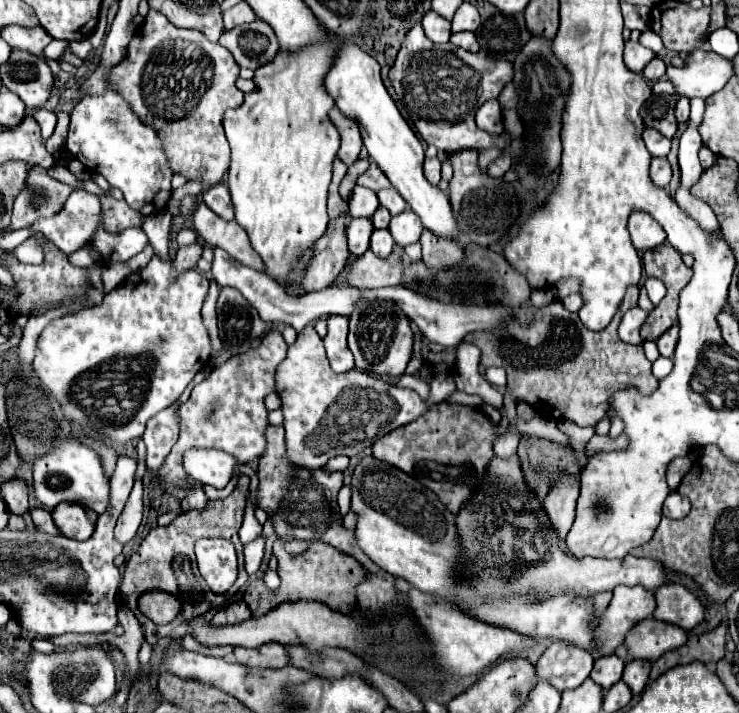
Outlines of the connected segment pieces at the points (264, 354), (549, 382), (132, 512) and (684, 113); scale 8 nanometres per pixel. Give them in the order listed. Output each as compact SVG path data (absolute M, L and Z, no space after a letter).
M269 331L257 349L249 349L243 355L235 355L223 365L215 367L211 375L193 387L189 401L179 407L179 439L167 455L163 467L157 475L171 485L187 487L189 475L183 471L183 451L191 447L199 449L223 449L233 455L239 463L249 463L257 459L265 449L265 427L267 409L263 399L275 391L275 369L283 361L287 345L279 331Z
M553 301L543 309L535 311L535 317L529 325L521 325L513 315L507 315L503 323L491 331L475 331L463 339L463 343L473 343L481 349L481 365L489 367L503 367L507 371L507 389L511 397L519 403L529 403L539 415L553 417L553 419L571 419L579 427L591 427L595 421L601 421L609 409L609 397L615 389L637 387L641 393L649 393L657 387L657 379L651 373L651 363L643 353L643 345L629 345L623 343L617 335L617 321L603 329L603 331L589 331L583 327L581 319L567 311L561 301Z
M137 477L135 487L129 495L129 501L117 519L115 539L119 543L127 543L129 539L133 539L139 525L141 525L141 519L143 519L143 479Z
M679 99L677 101L675 119L677 119L677 123L687 123L689 121L689 99Z

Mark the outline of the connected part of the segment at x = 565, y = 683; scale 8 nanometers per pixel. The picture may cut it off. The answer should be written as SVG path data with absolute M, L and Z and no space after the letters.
M553 641L545 653L541 655L541 659L537 661L537 675L541 679L547 679L557 691L565 691L565 689L575 689L579 687L591 673L593 667L593 655L581 647L573 647L567 641Z

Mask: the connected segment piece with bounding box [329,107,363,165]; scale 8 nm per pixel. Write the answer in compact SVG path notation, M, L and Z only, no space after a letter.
M333 107L329 111L329 119L331 119L331 123L335 123L335 127L337 127L339 135L341 135L341 147L337 151L337 157L345 165L353 165L357 161L357 157L359 157L361 147L363 147L357 123L351 121L351 119L347 119L343 113L339 113L337 107Z

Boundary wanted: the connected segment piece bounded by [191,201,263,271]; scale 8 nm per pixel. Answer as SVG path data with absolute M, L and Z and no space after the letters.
M203 201L197 203L193 211L193 231L211 247L225 249L233 259L239 263L263 271L263 261L249 245L249 237L245 229L237 221L225 221L217 213L213 213L209 207L205 207Z

